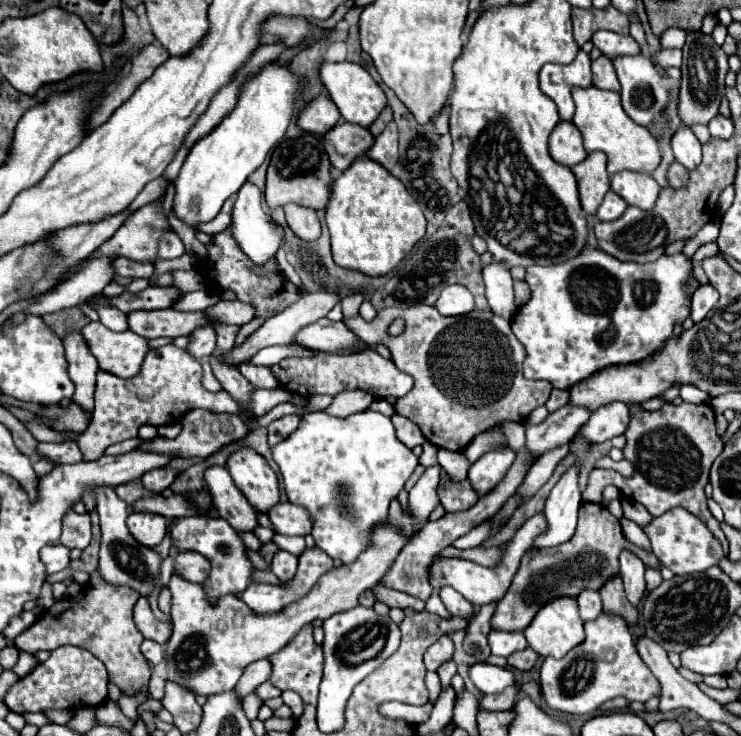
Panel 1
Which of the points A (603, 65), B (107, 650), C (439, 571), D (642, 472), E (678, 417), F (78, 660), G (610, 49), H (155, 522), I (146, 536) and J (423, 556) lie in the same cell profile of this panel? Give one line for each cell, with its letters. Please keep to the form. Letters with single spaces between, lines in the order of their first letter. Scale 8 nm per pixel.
A
B
C
D E
F
G
H I
J

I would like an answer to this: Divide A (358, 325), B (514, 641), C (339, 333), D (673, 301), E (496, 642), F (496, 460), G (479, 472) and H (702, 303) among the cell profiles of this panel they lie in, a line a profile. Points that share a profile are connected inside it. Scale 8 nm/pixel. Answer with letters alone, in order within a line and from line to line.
A
B E
C
D
F G
H

